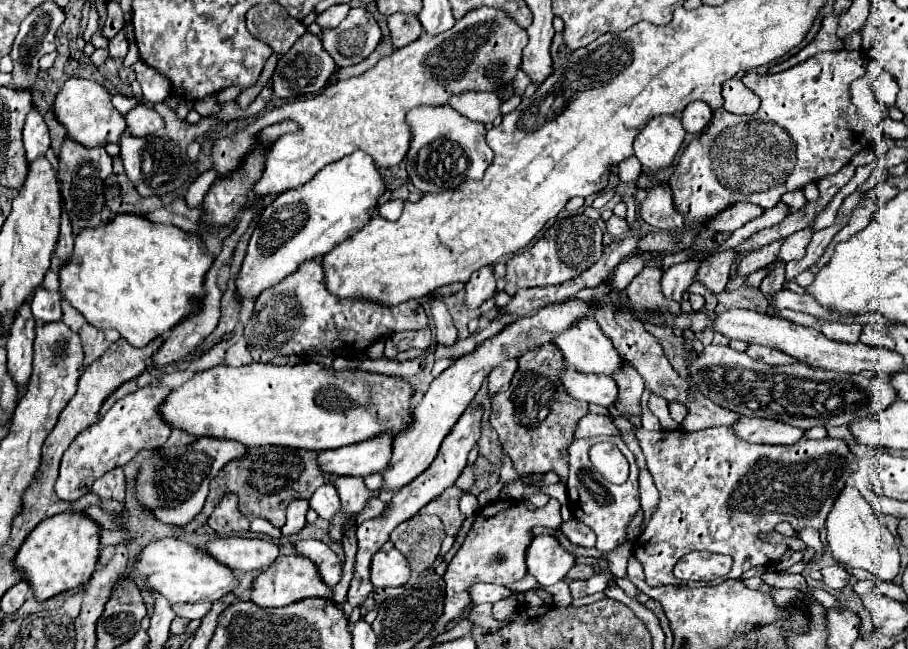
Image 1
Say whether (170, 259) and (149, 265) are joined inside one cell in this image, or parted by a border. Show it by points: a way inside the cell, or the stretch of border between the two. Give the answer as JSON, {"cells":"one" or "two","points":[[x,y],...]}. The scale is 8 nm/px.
{"cells":"one","points":[[164,269]]}

